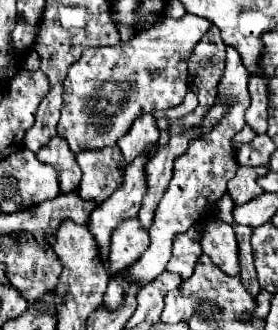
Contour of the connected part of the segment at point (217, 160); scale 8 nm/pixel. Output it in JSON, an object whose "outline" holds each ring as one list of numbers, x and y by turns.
{"outline":[[227,47,227,67,225,67,225,73,221,77,219,97,217,97,221,103,227,105,227,113,221,117,221,123,217,123,217,127,213,127,213,131,193,139,193,143,189,143,189,151,185,151,185,155,175,159,173,179,171,179,165,195,161,197,161,201,157,205,155,221,153,221,153,227,149,229,151,245,145,251,145,255,133,267,125,267,125,271,111,275,107,291,103,295,103,307,105,309,115,311,123,303,123,297,125,297,123,285,125,283,145,287,147,283,157,279,165,271,165,267,171,259,171,241,177,235,185,233,189,227,193,227,197,221,207,219,211,215,217,215,217,199,221,199,221,195,227,193,227,181,235,175,235,171,239,167,235,157,233,157,231,141,233,141,235,133,245,127,245,107,249,107,247,79,249,79,249,73,245,71,241,57,237,55,237,49]]}

